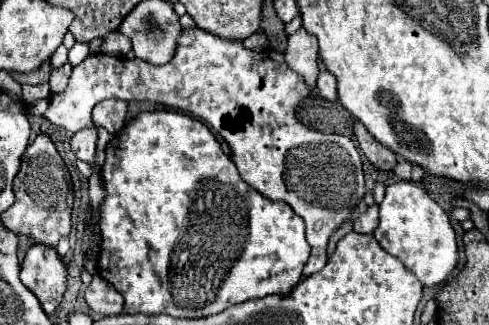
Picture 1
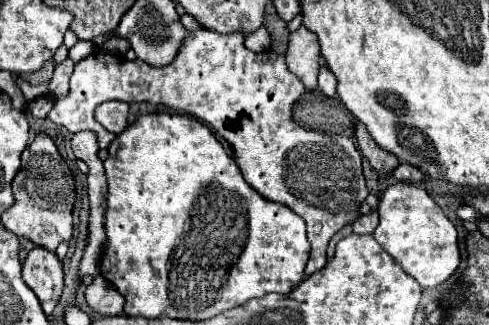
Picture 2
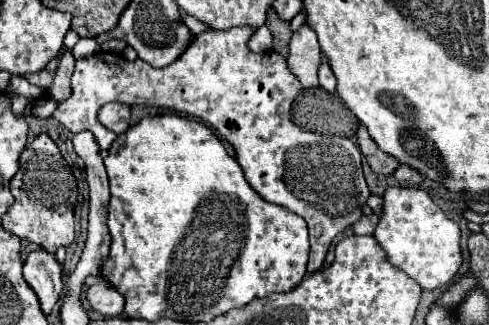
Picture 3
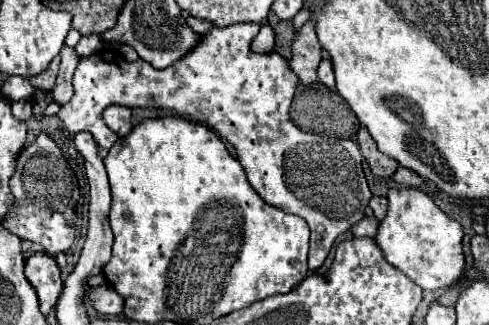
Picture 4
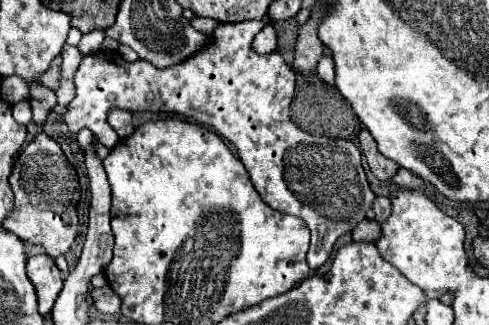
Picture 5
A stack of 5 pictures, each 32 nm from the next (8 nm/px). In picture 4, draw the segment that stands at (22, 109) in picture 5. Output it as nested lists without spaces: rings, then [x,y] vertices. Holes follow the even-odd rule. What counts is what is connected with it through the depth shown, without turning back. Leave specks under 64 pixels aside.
[[[18,100],[18,102],[14,102],[12,104],[12,114],[14,114],[16,120],[22,120],[22,122],[30,120],[32,118],[32,104],[30,104],[30,100]]]

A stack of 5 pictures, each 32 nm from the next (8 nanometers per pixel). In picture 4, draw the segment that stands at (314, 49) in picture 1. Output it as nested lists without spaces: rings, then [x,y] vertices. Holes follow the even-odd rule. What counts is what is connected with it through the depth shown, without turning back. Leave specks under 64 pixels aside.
[[[308,20],[296,34],[296,40],[292,44],[292,60],[290,68],[296,72],[296,76],[304,84],[316,82],[316,68],[322,60],[322,46],[316,38],[316,24]]]

